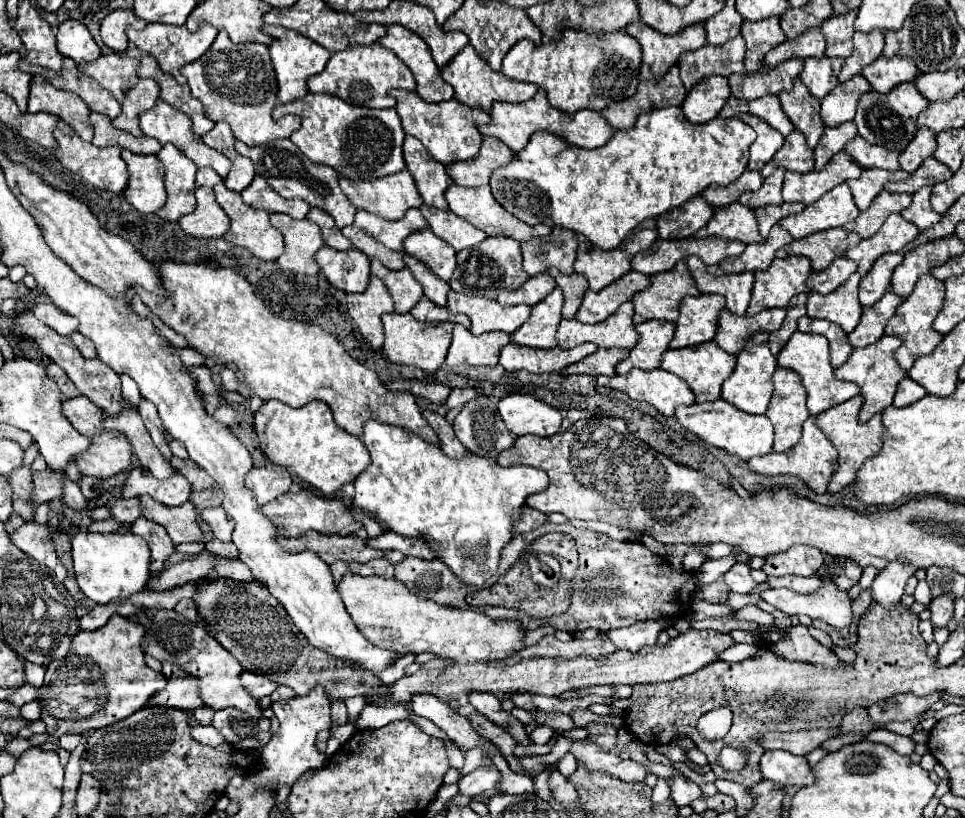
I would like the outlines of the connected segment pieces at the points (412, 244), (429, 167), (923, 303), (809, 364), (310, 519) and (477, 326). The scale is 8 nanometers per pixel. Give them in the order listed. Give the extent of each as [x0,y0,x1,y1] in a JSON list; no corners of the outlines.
[[405,229,457,283],[403,137,455,211],[885,275,945,371],[777,331,859,417],[261,489,361,537],[447,291,531,335]]

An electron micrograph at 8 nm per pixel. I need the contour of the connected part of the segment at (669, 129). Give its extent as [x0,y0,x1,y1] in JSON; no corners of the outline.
[489,107,755,249]

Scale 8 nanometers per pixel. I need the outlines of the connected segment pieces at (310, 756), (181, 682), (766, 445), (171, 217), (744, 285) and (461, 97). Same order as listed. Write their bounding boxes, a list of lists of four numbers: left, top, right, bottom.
[[251,685,331,789],[145,663,203,711],[675,399,773,461],[157,143,197,221],[685,257,753,315],[441,45,537,111]]

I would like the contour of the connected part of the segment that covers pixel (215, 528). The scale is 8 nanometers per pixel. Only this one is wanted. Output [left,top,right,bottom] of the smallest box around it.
[201,507,235,543]

